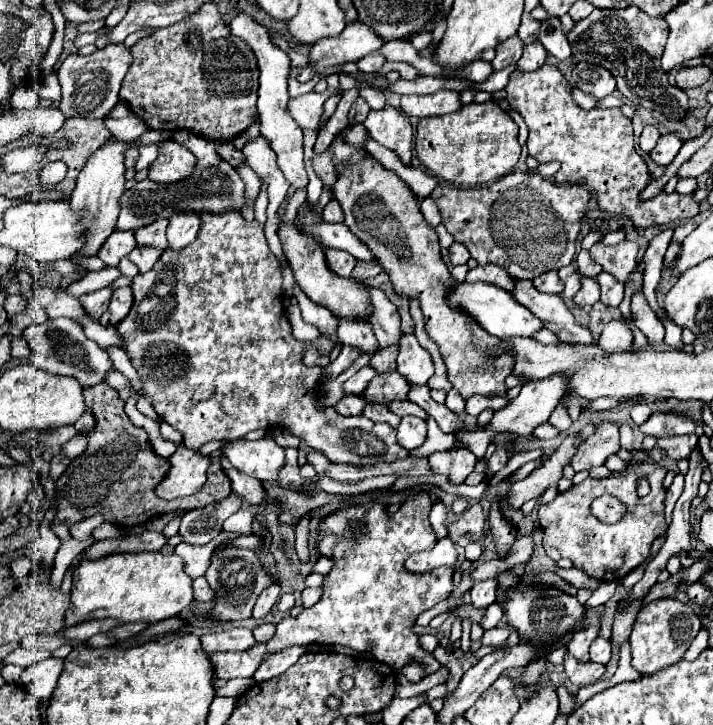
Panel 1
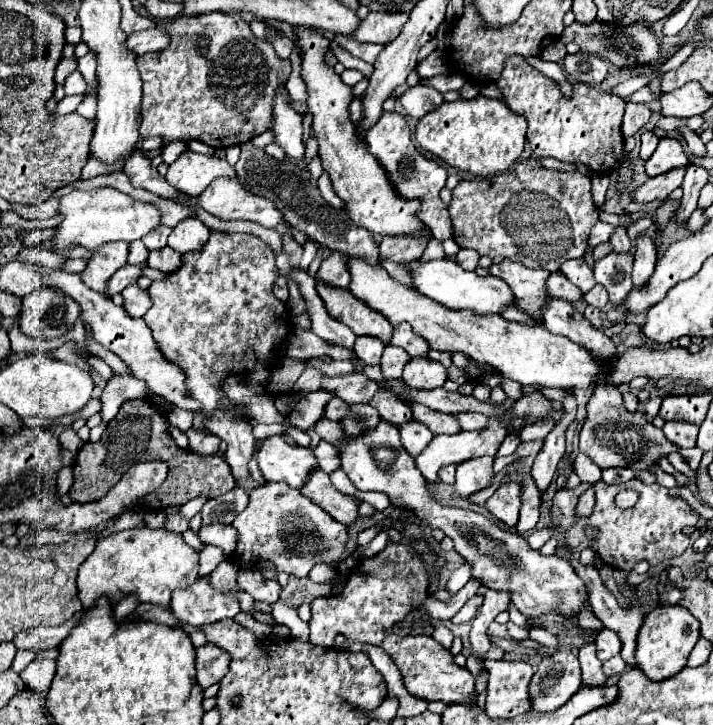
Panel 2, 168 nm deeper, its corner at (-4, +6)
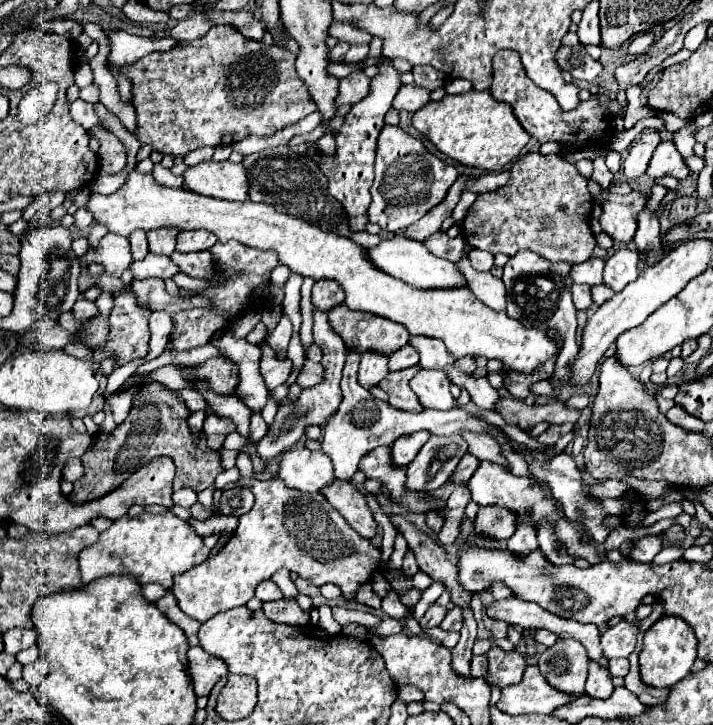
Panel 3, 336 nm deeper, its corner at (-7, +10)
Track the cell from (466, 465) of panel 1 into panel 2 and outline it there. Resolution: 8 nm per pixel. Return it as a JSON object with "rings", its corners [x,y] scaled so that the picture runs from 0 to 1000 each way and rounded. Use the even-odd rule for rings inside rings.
{"rings":[[[675,629],[675,632],[661,632],[652,637],[641,640],[638,651],[638,679],[647,684],[658,684],[675,673],[683,673],[689,659],[691,659],[691,632],[689,629]]]}

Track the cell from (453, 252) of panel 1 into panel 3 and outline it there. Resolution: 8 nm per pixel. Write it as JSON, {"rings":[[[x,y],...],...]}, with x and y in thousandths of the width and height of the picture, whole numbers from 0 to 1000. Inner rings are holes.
{"rings":[[[665,342],[656,353],[659,353],[662,370],[668,370],[670,375],[687,375],[690,367],[693,367],[693,350],[687,350],[687,348]]]}

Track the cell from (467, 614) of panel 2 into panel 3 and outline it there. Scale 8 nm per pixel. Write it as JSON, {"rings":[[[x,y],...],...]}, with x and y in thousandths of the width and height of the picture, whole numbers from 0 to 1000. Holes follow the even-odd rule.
{"rings":[[[640,836],[637,841],[631,841],[628,847],[626,847],[626,852],[620,855],[620,861],[617,861],[617,866],[620,869],[645,869],[648,866],[648,841]]]}

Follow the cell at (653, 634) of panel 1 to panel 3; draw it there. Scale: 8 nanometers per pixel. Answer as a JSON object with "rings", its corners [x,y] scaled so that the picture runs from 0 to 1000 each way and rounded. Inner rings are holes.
{"rings":[[[942,850],[926,852],[906,874],[903,874],[903,888],[898,899],[898,932],[900,941],[914,946],[914,949],[942,949],[948,941],[962,935],[968,930],[968,921],[976,910],[976,877],[971,874],[971,866]]]}

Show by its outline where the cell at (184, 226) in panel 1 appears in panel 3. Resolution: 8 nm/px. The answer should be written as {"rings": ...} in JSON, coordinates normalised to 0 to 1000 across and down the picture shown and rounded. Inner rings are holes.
{"rings":[[[258,317],[250,328],[247,345],[250,348],[283,348],[283,345],[295,345],[303,337],[303,326],[292,317]]]}

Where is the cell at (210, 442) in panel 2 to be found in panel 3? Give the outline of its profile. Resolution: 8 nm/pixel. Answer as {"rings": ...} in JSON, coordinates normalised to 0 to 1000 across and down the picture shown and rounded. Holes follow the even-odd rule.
{"rings":[[[292,571],[286,582],[286,599],[323,599],[331,593],[331,585],[323,577],[309,577],[306,571]]]}

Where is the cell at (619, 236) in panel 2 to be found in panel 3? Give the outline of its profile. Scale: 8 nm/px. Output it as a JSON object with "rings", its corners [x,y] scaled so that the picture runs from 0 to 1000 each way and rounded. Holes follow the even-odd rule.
{"rings":[[[886,262],[878,270],[850,265],[842,284],[844,284],[844,298],[842,298],[842,312],[844,317],[861,328],[861,334],[881,337],[889,328],[892,320],[892,290],[903,284],[906,268],[892,268]]]}

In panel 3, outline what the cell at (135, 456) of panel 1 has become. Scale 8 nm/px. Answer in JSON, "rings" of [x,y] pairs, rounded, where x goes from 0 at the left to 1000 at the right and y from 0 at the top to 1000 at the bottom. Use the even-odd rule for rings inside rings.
{"rings":[[[202,524],[199,527],[199,538],[188,546],[188,557],[185,557],[185,566],[180,571],[180,577],[174,579],[174,585],[163,588],[154,599],[146,599],[140,596],[126,618],[118,623],[115,629],[115,643],[118,643],[118,654],[112,662],[104,665],[104,676],[95,681],[95,690],[101,695],[118,695],[118,692],[129,692],[129,690],[137,690],[143,684],[149,684],[151,679],[163,676],[191,646],[208,640],[213,632],[219,629],[236,629],[241,632],[241,637],[247,640],[247,659],[244,659],[244,676],[252,676],[252,673],[272,673],[275,679],[283,679],[286,673],[297,670],[303,657],[311,651],[311,643],[309,643],[309,626],[303,621],[281,621],[278,615],[272,615],[272,601],[264,590],[264,577],[266,566],[261,560],[261,554],[247,546],[247,541],[236,538],[230,530],[219,527],[219,524]]]}

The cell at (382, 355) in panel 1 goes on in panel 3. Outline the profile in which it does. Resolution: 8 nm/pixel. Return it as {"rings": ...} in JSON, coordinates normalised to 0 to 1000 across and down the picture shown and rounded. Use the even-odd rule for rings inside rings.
{"rings":[[[575,474],[544,491],[544,508],[547,508],[547,513],[567,510],[567,508],[575,508],[581,502],[586,502],[586,483],[581,477],[575,477]]]}

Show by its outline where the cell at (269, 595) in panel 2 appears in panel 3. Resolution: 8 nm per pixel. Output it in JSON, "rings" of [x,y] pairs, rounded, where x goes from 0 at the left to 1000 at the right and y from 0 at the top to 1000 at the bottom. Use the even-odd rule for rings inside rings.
{"rings":[[[376,800],[359,811],[359,825],[367,830],[376,830],[376,828],[393,828],[393,825],[398,825],[398,819],[381,800]]]}

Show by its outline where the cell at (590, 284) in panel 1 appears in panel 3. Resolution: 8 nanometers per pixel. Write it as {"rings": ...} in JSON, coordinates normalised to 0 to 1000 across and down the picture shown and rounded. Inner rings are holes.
{"rings":[[[839,392],[839,394],[830,394],[830,414],[833,419],[847,419],[850,414],[856,414],[861,408],[861,400],[853,397],[850,392]]]}

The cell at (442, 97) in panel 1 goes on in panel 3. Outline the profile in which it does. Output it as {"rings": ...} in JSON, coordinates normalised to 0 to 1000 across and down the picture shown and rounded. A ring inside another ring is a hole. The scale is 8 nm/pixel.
{"rings":[[[569,116],[569,119],[561,119],[561,124],[550,141],[550,149],[555,149],[558,154],[561,152],[583,154],[600,141],[603,141],[603,127],[597,121],[589,121],[583,116]]]}

